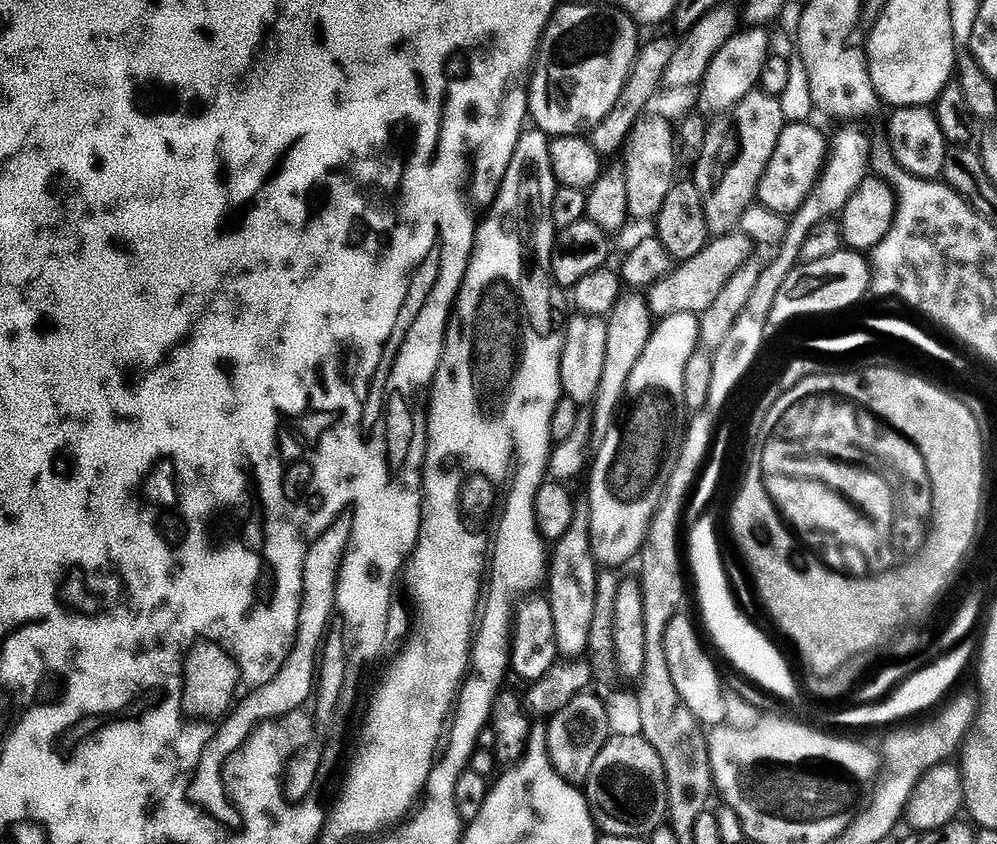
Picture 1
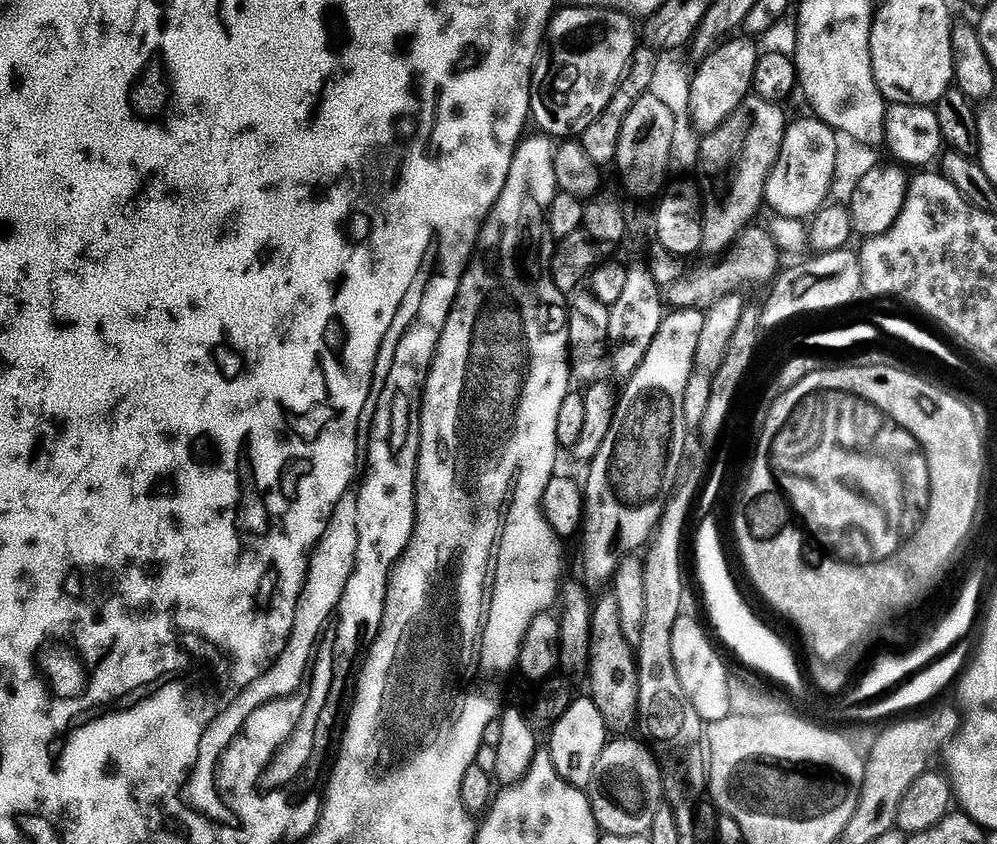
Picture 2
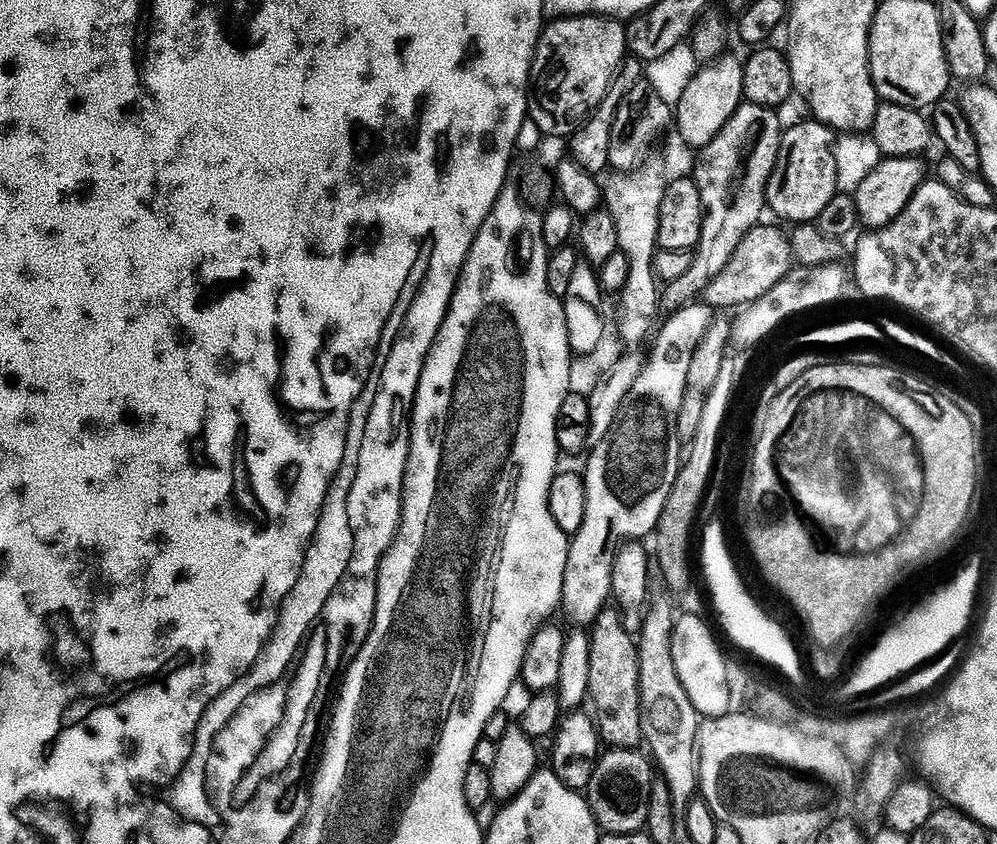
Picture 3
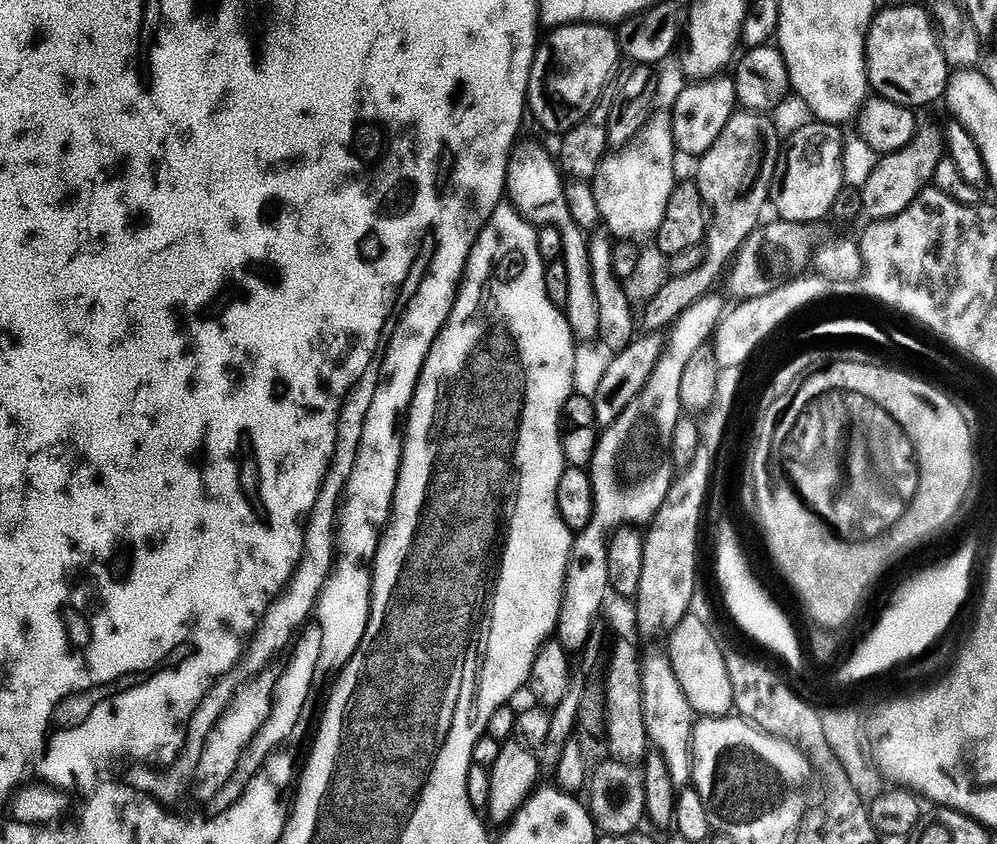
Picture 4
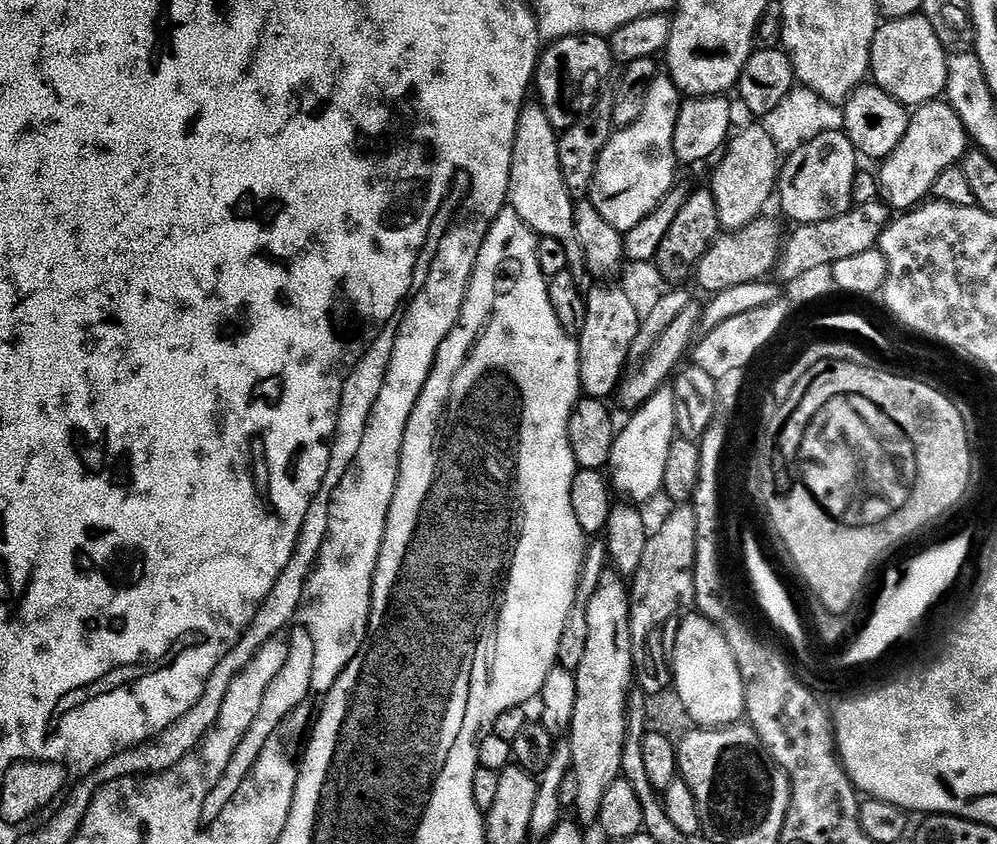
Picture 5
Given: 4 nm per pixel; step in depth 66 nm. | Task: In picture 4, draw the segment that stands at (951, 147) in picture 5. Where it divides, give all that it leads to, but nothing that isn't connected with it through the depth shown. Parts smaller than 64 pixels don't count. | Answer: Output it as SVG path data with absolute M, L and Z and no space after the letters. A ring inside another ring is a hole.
M928 128L917 131L915 138L902 150L891 152L879 161L869 181L862 187L862 208L872 215L873 221L889 220L906 211L925 188L934 180L934 159L945 155L945 137L941 129Z

